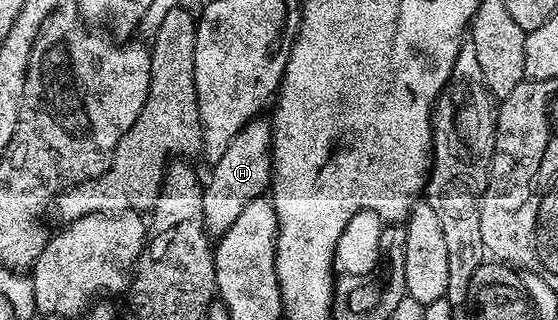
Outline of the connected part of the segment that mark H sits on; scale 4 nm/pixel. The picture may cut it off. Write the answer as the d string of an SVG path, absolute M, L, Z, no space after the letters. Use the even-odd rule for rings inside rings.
M250 121L241 128L238 136L230 140L230 148L226 148L211 167L212 179L203 183L202 216L209 235L225 234L250 199L261 197L269 189L272 180L272 127L267 121L260 121Z

